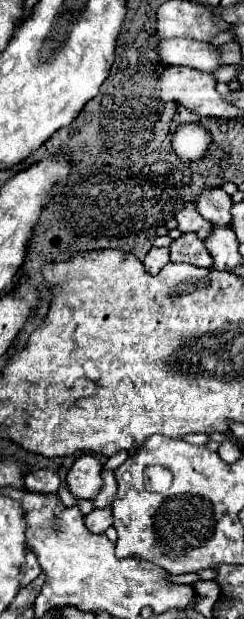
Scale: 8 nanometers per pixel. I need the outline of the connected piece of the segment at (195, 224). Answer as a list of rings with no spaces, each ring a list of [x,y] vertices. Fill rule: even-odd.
[[[185,204],[179,212],[177,212],[177,228],[185,234],[185,232],[195,232],[201,240],[209,236],[211,232],[211,224],[207,224],[207,220],[203,220],[203,216],[199,216],[199,212],[195,210],[193,204]]]

